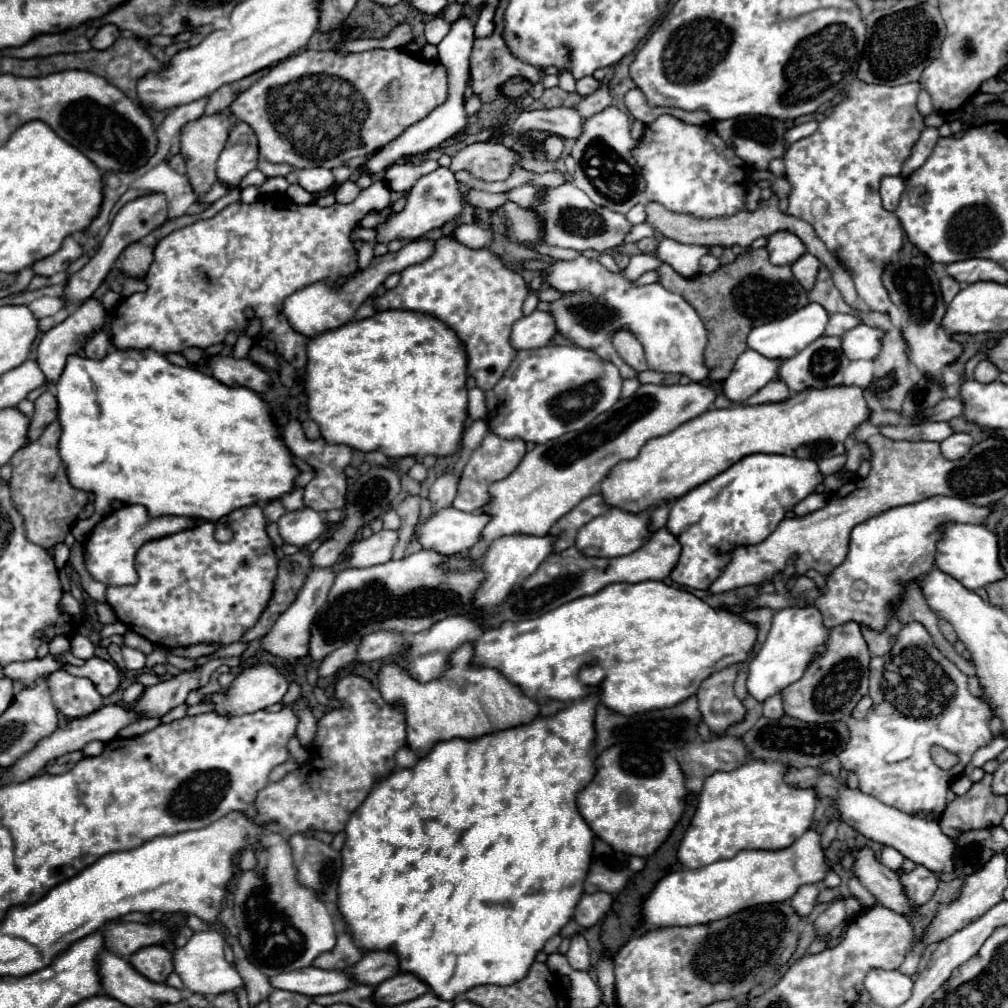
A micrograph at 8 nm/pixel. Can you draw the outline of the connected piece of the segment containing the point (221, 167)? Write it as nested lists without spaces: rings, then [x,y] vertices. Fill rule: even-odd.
[[[238,123],[230,131],[230,139],[218,159],[218,179],[228,187],[236,187],[240,179],[258,165],[258,141],[250,125]]]

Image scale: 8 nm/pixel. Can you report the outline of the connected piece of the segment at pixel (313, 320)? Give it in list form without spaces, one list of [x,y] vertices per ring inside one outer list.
[[[416,239],[416,241],[410,241],[406,243],[400,251],[396,253],[386,253],[382,257],[374,257],[370,267],[364,269],[364,271],[358,271],[352,279],[348,279],[342,287],[338,289],[330,289],[328,285],[324,283],[314,283],[314,285],[308,285],[296,293],[292,293],[286,301],[284,301],[284,309],[282,313],[286,315],[288,323],[292,325],[292,329],[296,329],[298,333],[306,335],[306,337],[316,337],[320,333],[326,333],[326,331],[332,331],[332,329],[338,329],[342,325],[346,325],[348,321],[354,319],[354,313],[356,309],[368,299],[374,295],[374,291],[384,283],[384,279],[390,275],[390,273],[400,273],[402,269],[410,267],[410,265],[418,265],[422,261],[426,261],[428,257],[434,255],[434,241],[430,239]]]

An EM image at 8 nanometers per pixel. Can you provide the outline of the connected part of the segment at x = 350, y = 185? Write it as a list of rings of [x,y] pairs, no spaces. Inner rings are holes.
[[[344,181],[338,189],[336,189],[336,201],[338,203],[350,203],[358,197],[360,187],[354,181]]]

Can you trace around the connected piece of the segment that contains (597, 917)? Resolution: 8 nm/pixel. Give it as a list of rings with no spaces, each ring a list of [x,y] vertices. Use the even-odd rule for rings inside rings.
[[[598,891],[594,895],[584,895],[576,907],[574,919],[582,927],[592,927],[606,917],[606,913],[612,909],[612,903],[614,897],[610,893]]]

